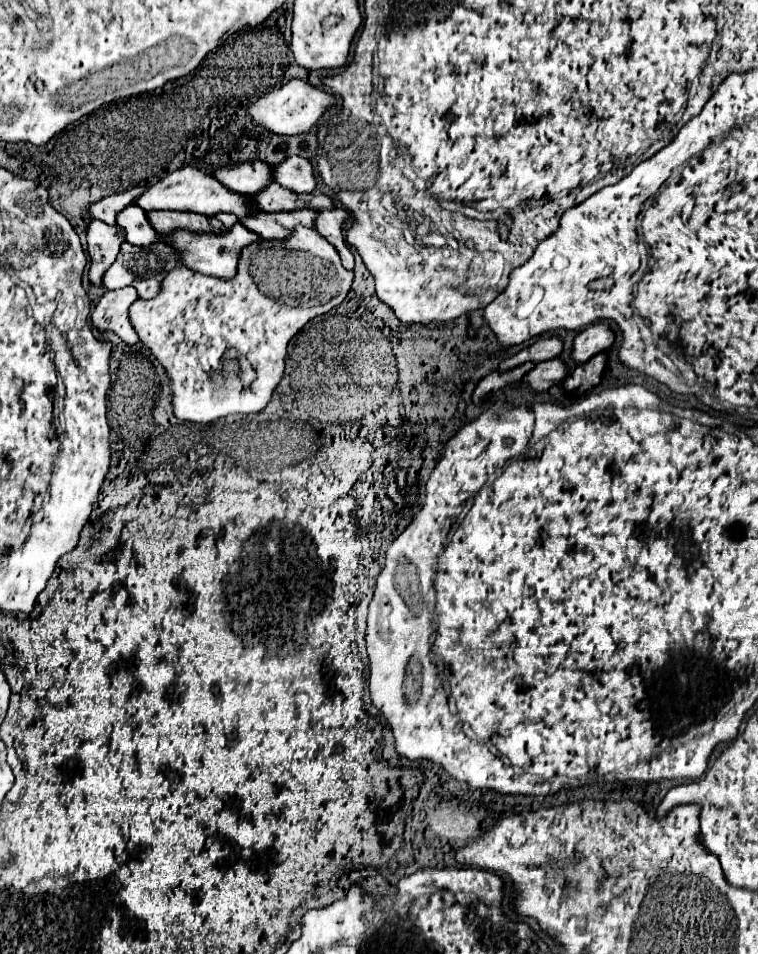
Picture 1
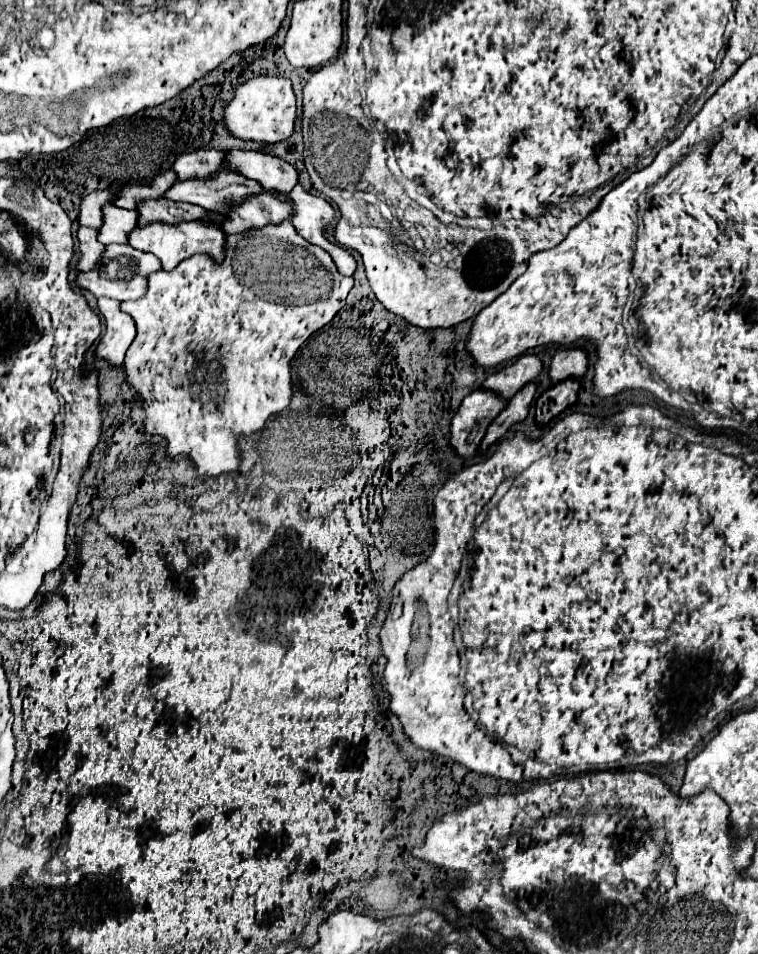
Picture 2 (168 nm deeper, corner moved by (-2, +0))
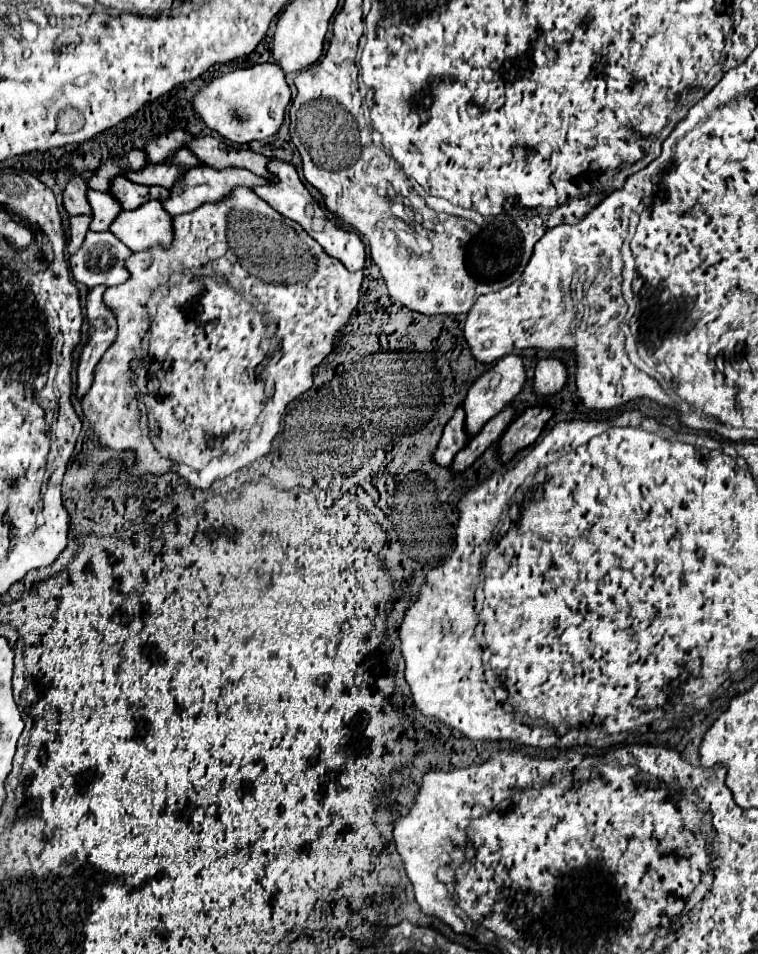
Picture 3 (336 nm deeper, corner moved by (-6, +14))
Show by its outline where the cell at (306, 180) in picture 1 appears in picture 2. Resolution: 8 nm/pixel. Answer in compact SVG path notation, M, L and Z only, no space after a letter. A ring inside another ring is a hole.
M226 151L224 169L260 183L266 191L274 189L284 195L298 183L298 173L290 163L256 151Z

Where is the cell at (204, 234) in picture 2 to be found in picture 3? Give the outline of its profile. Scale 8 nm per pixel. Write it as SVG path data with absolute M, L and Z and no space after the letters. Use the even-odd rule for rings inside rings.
M148 201L140 209L124 211L110 225L110 231L120 237L132 251L150 247L170 247L174 241L172 215L160 201Z

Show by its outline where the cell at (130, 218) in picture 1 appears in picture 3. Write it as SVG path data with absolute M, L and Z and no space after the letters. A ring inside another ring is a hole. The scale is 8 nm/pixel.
M90 191L88 201L94 211L94 219L92 219L90 229L92 231L108 231L112 221L122 213L120 201L116 201L114 195L100 193L100 191Z

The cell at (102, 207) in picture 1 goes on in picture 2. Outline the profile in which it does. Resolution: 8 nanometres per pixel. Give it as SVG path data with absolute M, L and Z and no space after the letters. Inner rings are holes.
M92 191L88 193L82 203L80 203L80 213L78 213L78 223L98 229L102 225L102 205L110 203L112 193L110 191Z

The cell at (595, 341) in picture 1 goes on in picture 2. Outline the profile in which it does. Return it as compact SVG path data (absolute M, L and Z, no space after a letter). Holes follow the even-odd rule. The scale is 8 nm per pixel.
M560 349L548 367L548 375L552 383L560 383L564 379L578 379L586 373L588 359L582 349Z

